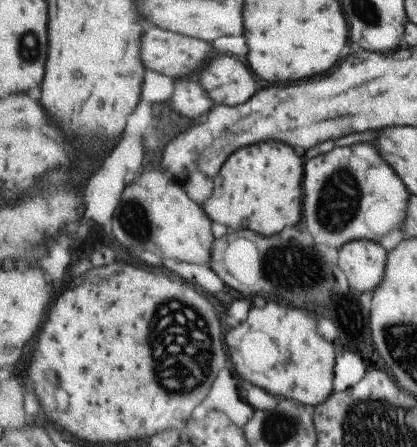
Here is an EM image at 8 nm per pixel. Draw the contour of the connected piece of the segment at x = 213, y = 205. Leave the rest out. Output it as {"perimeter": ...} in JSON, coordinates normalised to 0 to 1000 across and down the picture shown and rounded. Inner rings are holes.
{"perimeter":[[[633,318],[580,331],[547,353],[547,367],[516,394],[513,434],[492,452],[487,468],[513,499],[542,503],[552,515],[600,512],[619,523],[650,530],[667,526],[686,506],[710,506],[724,492],[724,403],[729,403],[729,362],[705,340],[700,327],[676,318]]]}

